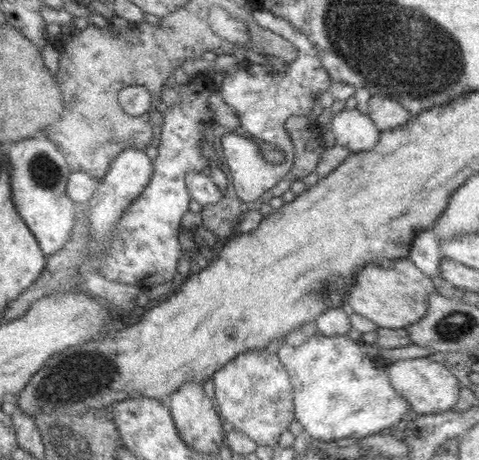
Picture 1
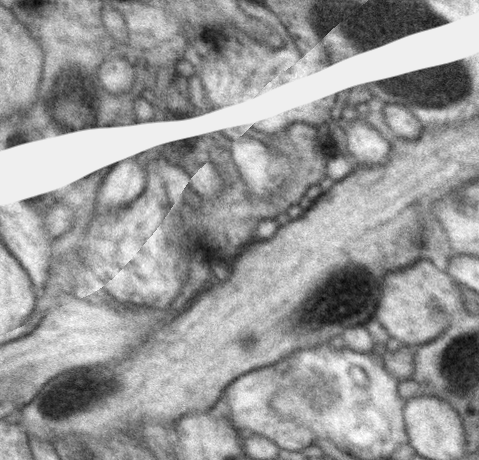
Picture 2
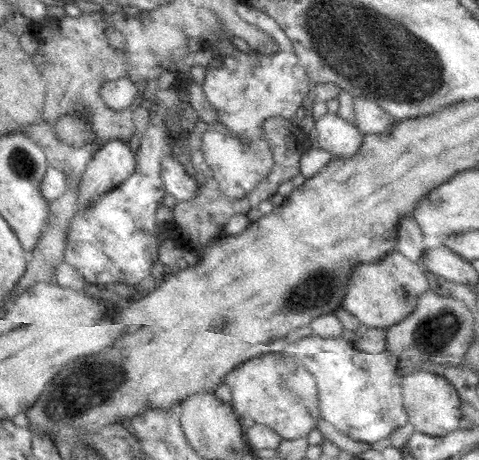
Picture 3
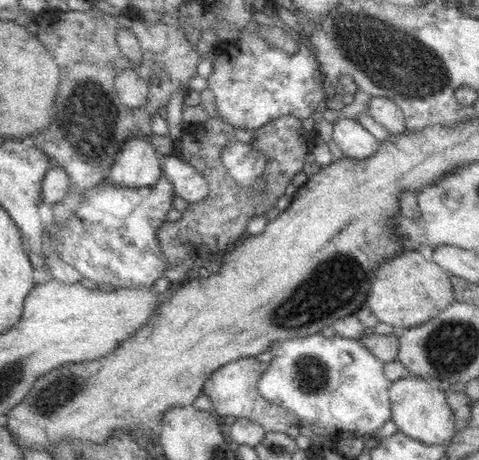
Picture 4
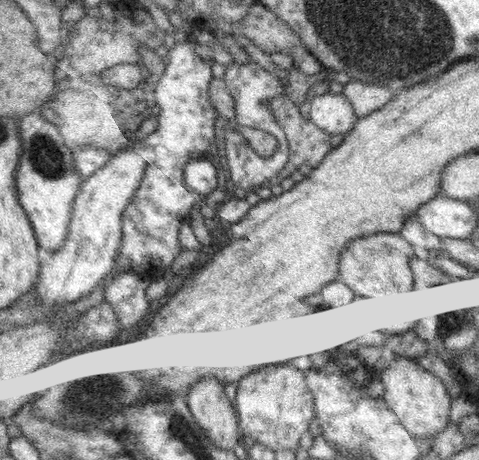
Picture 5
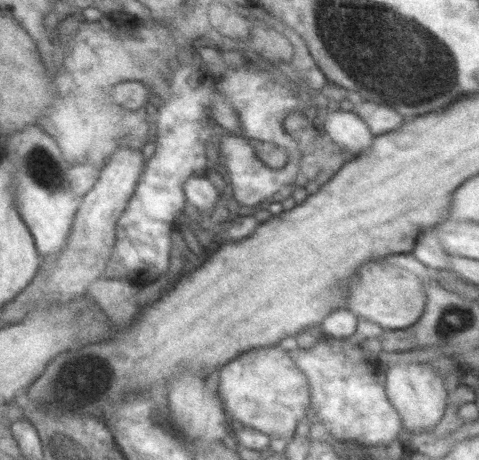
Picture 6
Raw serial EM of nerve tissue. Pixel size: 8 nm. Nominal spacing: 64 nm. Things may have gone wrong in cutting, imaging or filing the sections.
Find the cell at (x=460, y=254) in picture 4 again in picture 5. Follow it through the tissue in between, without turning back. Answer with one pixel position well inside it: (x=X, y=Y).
(x=464, y=252)

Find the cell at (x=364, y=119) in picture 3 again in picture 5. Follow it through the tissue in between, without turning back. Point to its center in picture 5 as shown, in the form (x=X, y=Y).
(x=367, y=100)

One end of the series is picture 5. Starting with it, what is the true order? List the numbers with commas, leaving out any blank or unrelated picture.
5, 6, 1, 3, 2, 4

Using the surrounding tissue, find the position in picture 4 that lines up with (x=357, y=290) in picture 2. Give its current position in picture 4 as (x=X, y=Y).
(x=346, y=284)

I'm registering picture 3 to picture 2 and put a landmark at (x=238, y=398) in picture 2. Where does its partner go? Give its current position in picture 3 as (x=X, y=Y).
(x=238, y=386)

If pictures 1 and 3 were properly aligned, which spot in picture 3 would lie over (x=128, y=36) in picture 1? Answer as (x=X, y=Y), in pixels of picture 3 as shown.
(x=113, y=29)

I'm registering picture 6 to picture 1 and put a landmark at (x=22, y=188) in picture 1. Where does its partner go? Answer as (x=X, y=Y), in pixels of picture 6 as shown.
(x=17, y=184)

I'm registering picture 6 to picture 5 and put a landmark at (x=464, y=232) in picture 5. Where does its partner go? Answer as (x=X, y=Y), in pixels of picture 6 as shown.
(x=478, y=253)

